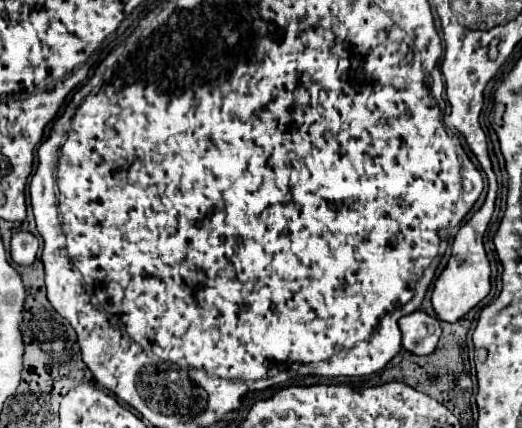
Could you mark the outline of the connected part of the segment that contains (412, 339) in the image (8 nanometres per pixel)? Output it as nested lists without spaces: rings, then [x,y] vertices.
[[[417,310],[413,314],[407,314],[399,320],[401,328],[401,344],[407,352],[425,356],[431,354],[437,346],[437,340],[441,336],[441,324],[437,318],[425,314],[423,310]]]

